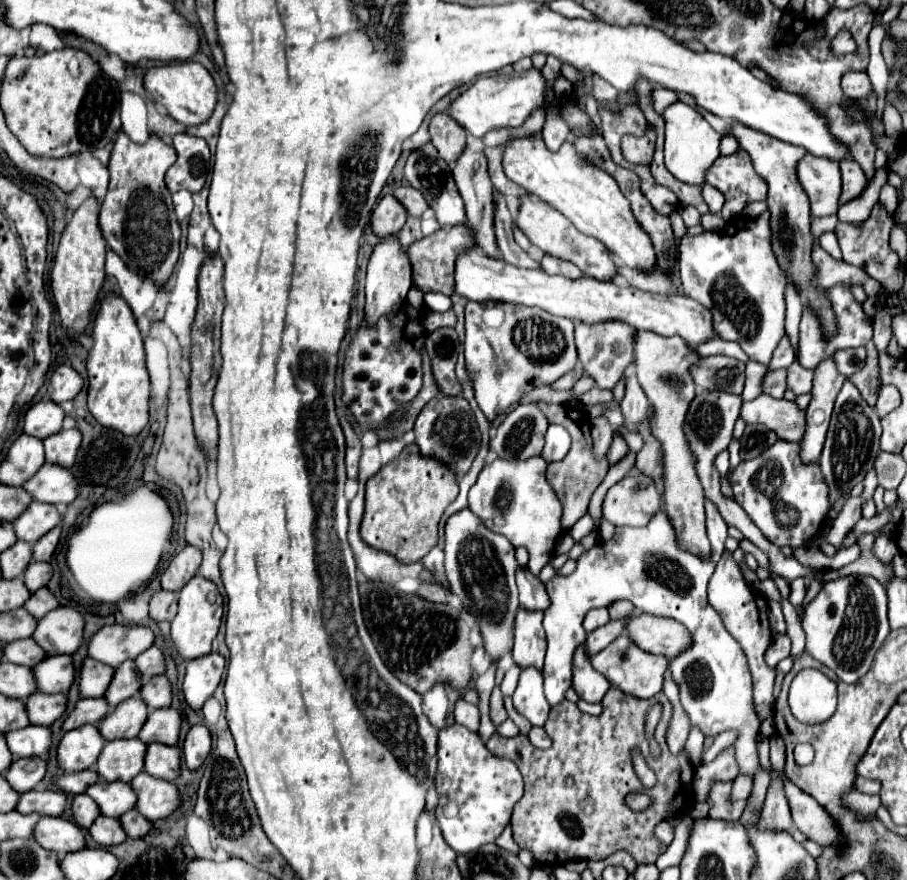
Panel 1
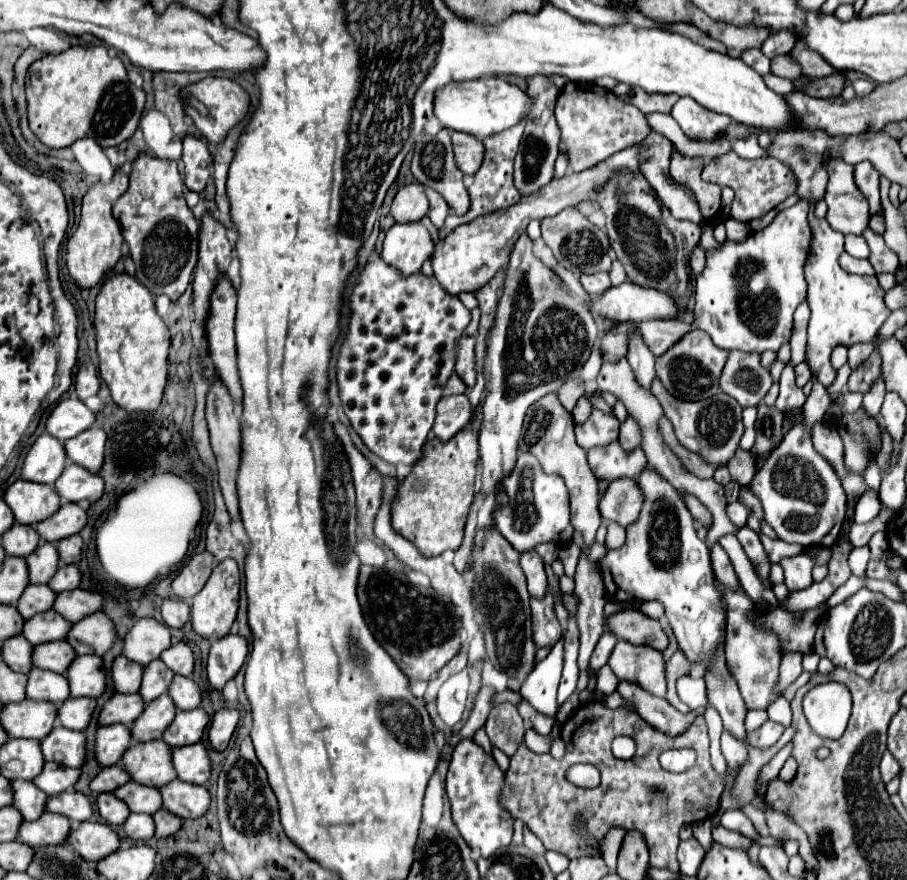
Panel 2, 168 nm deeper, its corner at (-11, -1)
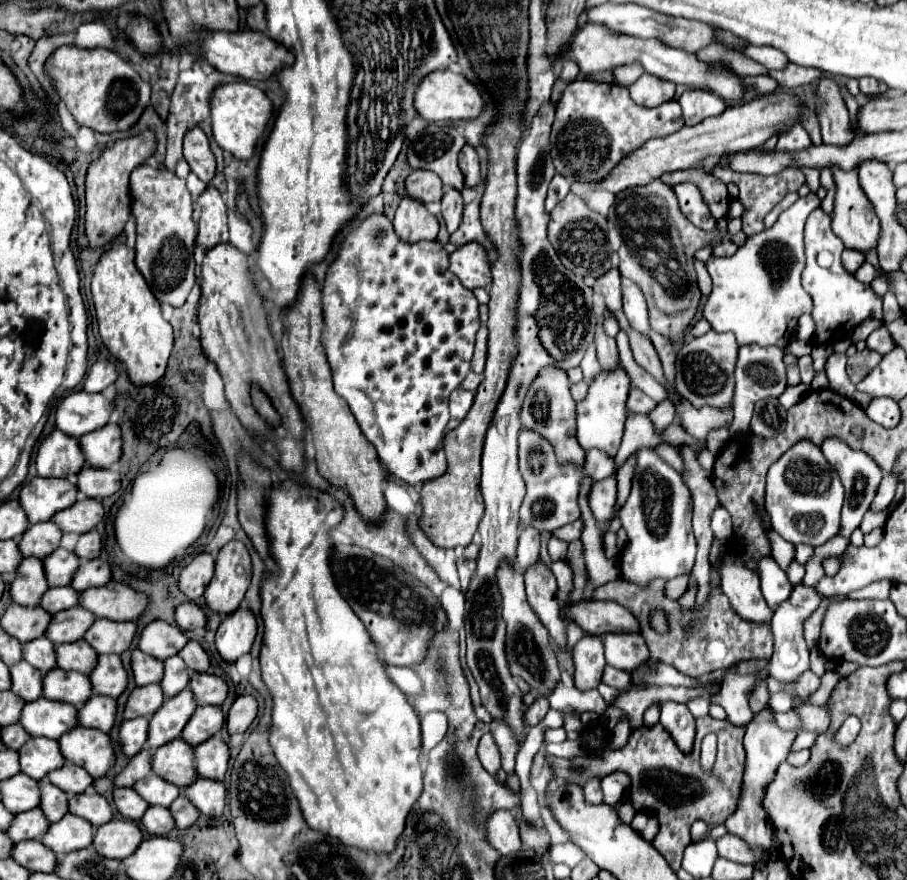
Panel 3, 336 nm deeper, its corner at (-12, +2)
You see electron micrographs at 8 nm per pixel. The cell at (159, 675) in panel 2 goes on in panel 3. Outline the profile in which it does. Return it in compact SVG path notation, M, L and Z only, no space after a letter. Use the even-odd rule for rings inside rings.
M170 657L164 661L164 679L162 679L162 689L166 697L178 695L182 689L188 687L192 671L186 667L186 663L180 657Z

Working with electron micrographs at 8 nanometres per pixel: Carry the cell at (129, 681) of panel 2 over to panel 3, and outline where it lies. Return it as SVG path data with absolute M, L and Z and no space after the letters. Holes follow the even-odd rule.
M134 649L132 653L132 669L134 669L134 681L136 685L148 685L148 683L160 683L164 677L164 661L142 653L140 649Z

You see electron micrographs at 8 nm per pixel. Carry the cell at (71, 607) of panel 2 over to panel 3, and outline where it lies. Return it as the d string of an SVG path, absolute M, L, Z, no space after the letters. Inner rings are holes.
M110 581L104 587L82 593L80 605L110 621L136 621L148 605L148 595L134 591L122 581Z

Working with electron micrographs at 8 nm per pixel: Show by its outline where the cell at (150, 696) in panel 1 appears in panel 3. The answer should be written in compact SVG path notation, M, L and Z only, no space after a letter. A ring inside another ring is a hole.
M192 673L190 689L198 705L222 705L228 697L228 683L214 673Z

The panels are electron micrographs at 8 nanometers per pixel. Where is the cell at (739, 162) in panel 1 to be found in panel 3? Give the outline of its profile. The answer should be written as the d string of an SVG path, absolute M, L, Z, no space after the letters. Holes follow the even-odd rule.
M784 169L778 173L778 177L754 177L744 173L714 173L714 177L722 179L724 183L732 181L740 187L740 201L748 207L748 211L742 215L744 227L742 231L748 235L756 235L764 231L764 217L772 211L772 207L792 191L798 191L806 177L798 169Z

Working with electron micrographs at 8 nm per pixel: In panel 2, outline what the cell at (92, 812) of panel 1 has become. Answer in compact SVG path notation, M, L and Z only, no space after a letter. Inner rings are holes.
M109 792L97 796L97 810L109 826L121 826L129 816L129 808L125 808L125 804Z

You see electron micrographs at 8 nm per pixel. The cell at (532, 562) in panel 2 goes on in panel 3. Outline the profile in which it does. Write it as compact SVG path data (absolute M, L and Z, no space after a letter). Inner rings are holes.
M534 527L520 529L516 547L516 567L520 567L520 571L526 571L530 565L538 561L538 553L540 553L540 531Z

